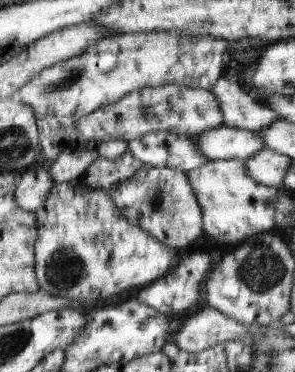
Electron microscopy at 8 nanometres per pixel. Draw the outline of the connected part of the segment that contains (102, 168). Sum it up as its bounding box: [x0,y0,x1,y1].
[83,151,145,191]

